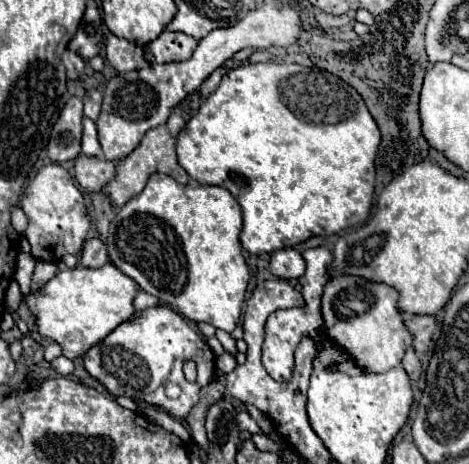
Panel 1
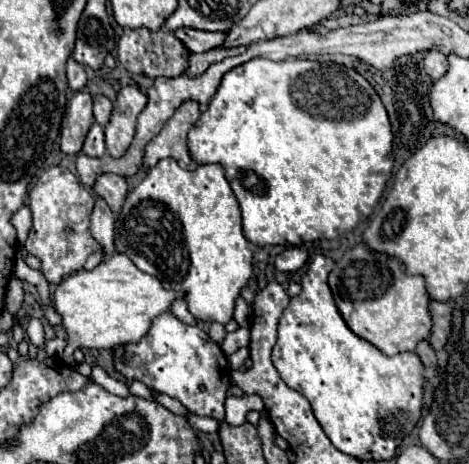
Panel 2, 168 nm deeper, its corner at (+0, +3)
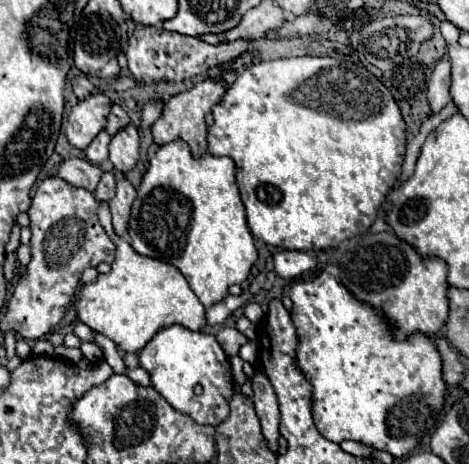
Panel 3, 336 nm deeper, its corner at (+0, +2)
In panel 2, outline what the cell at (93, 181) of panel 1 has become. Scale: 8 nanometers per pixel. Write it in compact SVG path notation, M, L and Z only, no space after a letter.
M99 174L93 184L93 192L101 196L117 214L127 196L127 182L119 174Z

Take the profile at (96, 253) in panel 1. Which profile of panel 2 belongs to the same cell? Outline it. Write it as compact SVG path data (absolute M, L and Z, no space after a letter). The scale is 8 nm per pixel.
M97 198L93 214L91 214L89 232L103 246L105 258L109 258L113 254L113 236L115 236L113 228L115 228L115 214L113 214L113 210L105 204L103 198Z

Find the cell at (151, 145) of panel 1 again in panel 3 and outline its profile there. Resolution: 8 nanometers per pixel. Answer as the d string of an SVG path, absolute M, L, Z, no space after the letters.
M203 79L199 83L195 83L191 89L173 95L165 107L161 117L153 123L151 131L153 131L153 139L157 145L175 141L175 139L183 139L189 143L191 153L195 157L205 155L207 153L207 125L205 125L205 115L211 113L211 109L221 101L221 97L227 91L227 81L225 79Z

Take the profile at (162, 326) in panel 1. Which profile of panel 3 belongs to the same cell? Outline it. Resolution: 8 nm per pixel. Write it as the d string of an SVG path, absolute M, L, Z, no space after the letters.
M171 325L161 329L139 353L139 365L149 373L153 387L167 399L171 407L175 407L179 413L189 415L199 425L219 425L229 417L229 401L233 397L233 375L231 375L231 363L221 345L213 335L207 335L203 331L189 331L183 325Z

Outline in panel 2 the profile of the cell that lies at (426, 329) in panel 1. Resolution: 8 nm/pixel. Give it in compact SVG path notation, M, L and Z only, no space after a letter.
M431 302L429 314L433 320L433 328L431 328L431 334L427 340L435 350L441 350L445 346L449 330L451 330L451 306L445 302Z

